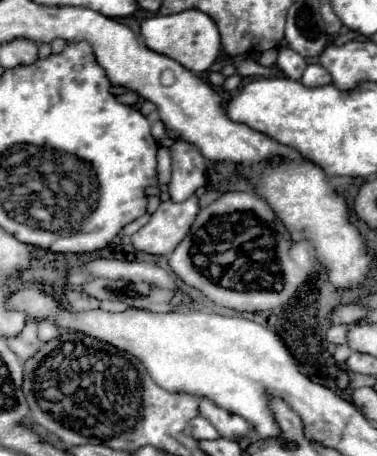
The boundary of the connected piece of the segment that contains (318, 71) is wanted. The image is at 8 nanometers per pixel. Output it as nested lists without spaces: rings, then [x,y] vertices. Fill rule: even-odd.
[[[310,64],[310,66],[304,70],[302,84],[308,86],[308,88],[320,88],[320,86],[332,84],[332,78],[330,78],[328,70],[322,68],[320,64]]]

